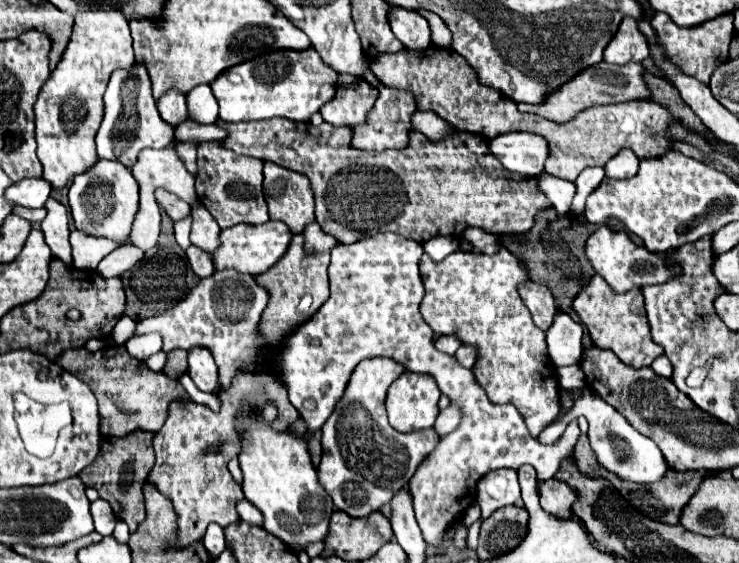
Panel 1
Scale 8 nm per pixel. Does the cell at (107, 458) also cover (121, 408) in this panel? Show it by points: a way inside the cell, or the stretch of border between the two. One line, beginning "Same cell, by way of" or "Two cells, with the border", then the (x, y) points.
Two cells, with the border (102, 439), (113, 436), (125, 437), (126, 435), (128, 435), (128, 433), (133, 433), (136, 429), (143, 429), (144, 431), (153, 431)

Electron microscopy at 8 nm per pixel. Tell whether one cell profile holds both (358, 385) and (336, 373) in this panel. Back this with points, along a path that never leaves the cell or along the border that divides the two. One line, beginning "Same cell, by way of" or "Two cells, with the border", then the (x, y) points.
Two cells, with the border (321, 430), (322, 425), (334, 412), (336, 403), (343, 397), (352, 371), (364, 359), (376, 357), (393, 359), (404, 367), (405, 371)

